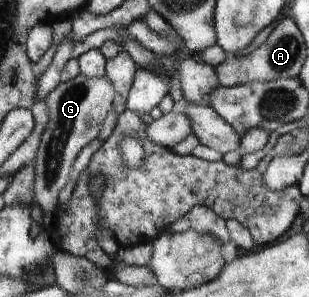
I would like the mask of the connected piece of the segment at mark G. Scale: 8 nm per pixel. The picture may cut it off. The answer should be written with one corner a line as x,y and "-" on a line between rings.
80,73
65,82
60,82
48,95
49,122
44,130
35,157
34,195
32,205
40,207
43,213
52,213
59,205
58,192
66,185
73,163
78,154
98,138
98,133
115,96
112,83
104,75
89,78

